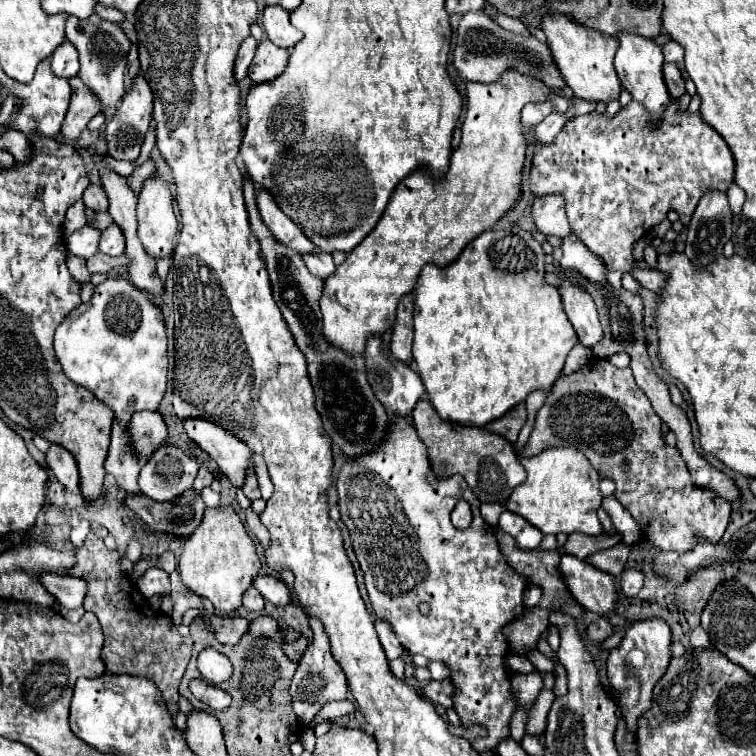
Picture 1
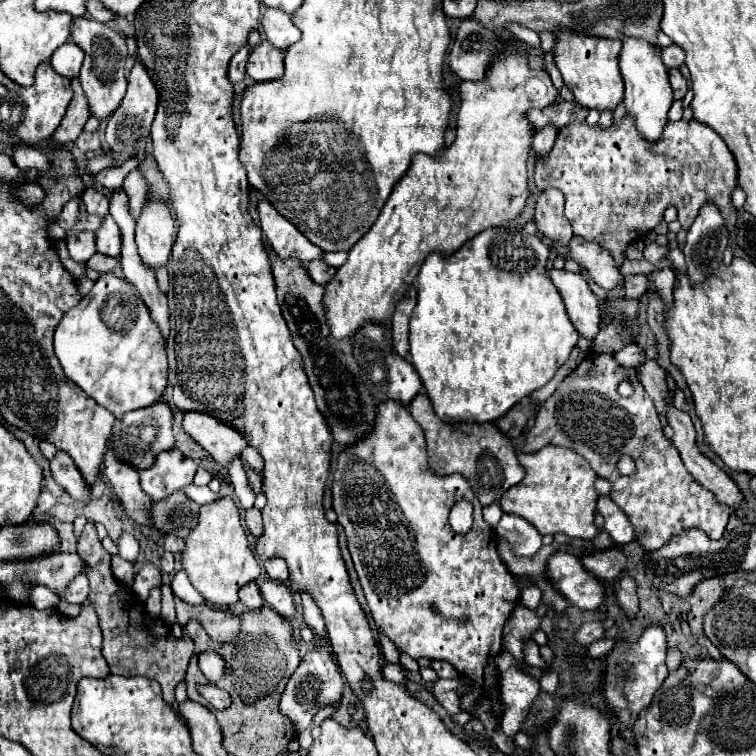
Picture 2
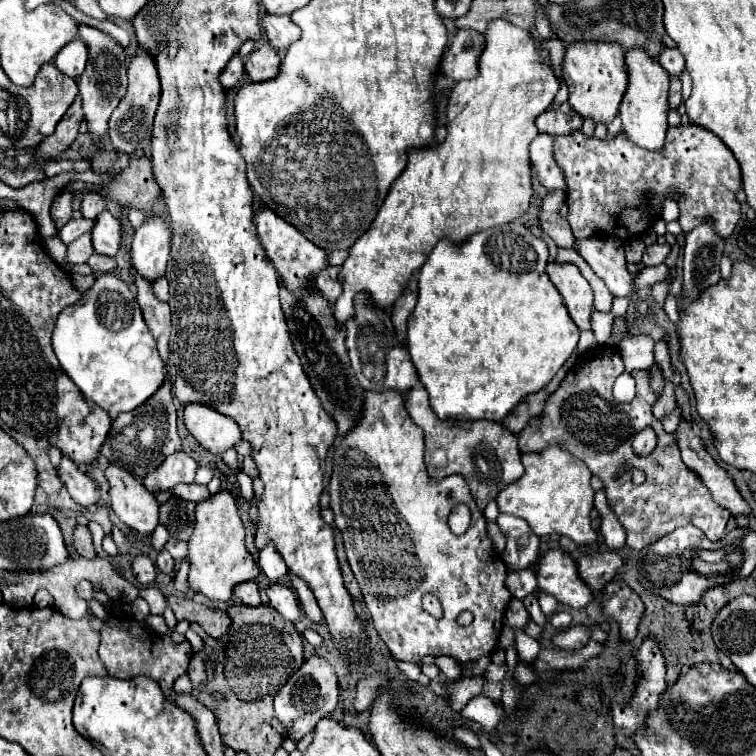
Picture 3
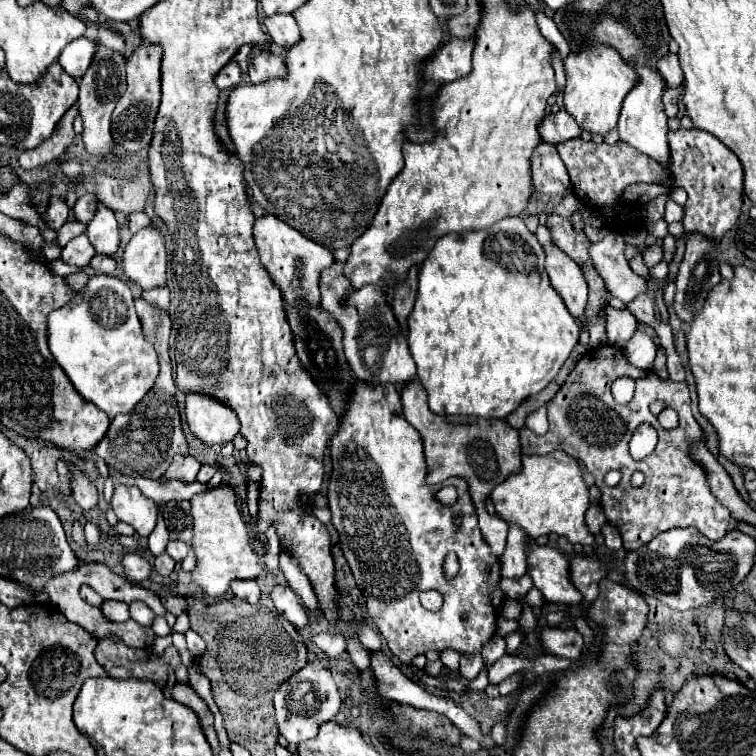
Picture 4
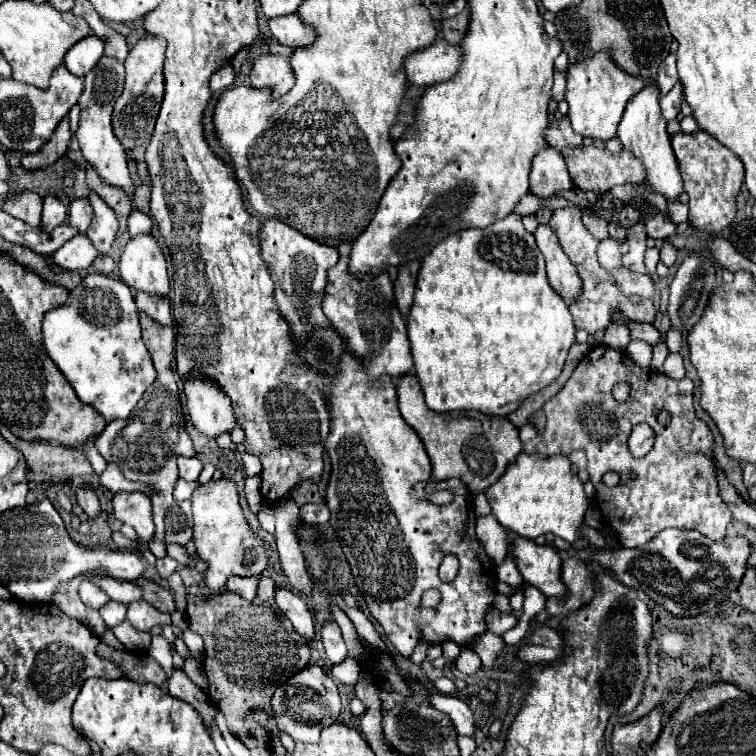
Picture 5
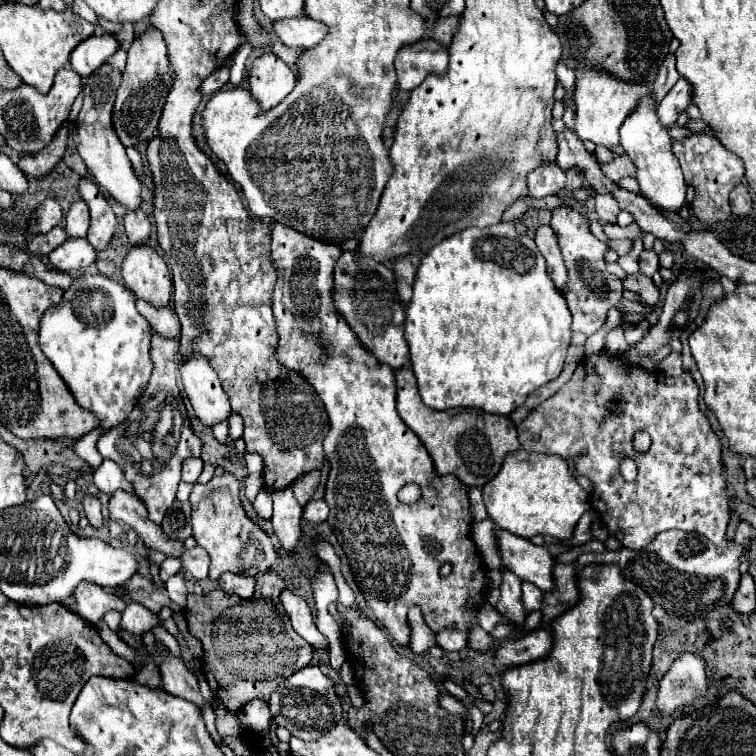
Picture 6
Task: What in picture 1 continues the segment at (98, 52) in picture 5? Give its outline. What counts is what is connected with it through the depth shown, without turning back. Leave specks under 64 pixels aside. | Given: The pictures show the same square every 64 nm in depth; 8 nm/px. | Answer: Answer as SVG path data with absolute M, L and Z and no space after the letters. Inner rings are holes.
M62 42L52 54L52 72L60 78L72 78L78 74L78 70L80 70L80 62L76 48L68 42Z

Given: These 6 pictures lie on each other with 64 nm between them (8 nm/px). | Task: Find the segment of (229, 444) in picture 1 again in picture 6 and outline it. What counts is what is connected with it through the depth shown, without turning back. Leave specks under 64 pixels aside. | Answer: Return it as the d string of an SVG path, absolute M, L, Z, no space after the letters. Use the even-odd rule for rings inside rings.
M202 356L184 362L180 366L180 374L194 414L204 426L212 428L214 424L230 418L232 410L228 394L224 392L216 372Z

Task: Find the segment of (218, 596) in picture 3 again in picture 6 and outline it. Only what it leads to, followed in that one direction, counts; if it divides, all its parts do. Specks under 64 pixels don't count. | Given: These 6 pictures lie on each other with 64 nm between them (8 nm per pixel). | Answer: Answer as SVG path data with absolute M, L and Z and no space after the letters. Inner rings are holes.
M226 474L214 476L208 484L196 484L192 494L192 530L198 546L210 556L210 580L218 582L224 572L240 576L260 576L276 560L270 538L246 516L238 492L226 486Z

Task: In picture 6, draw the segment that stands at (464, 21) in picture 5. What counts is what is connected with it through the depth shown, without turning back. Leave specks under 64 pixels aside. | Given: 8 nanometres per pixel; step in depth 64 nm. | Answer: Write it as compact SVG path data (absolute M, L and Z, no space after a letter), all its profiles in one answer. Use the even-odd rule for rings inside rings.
M448 16L448 18L440 18L434 24L434 40L438 40L440 44L448 46L456 34L460 26L460 16Z

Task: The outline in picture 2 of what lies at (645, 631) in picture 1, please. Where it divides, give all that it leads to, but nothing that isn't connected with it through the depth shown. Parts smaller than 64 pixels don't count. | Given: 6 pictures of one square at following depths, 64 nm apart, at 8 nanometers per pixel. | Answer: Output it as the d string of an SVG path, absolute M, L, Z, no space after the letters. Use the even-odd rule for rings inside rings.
M650 624L644 628L642 636L636 642L622 640L608 654L608 670L606 670L606 700L608 706L616 712L616 720L620 724L620 736L634 742L632 724L636 722L642 708L648 708L656 688L668 676L666 668L666 634L658 624Z

